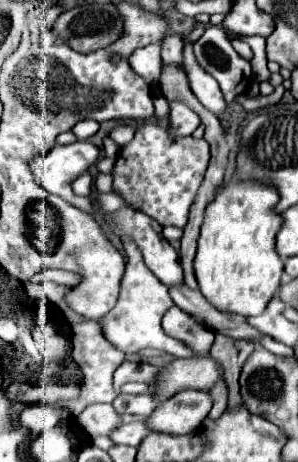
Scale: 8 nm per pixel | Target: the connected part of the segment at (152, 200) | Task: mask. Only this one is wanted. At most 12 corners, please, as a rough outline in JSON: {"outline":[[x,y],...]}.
{"outline":[[144,122],[112,190],[184,228],[208,162],[204,138]]}

